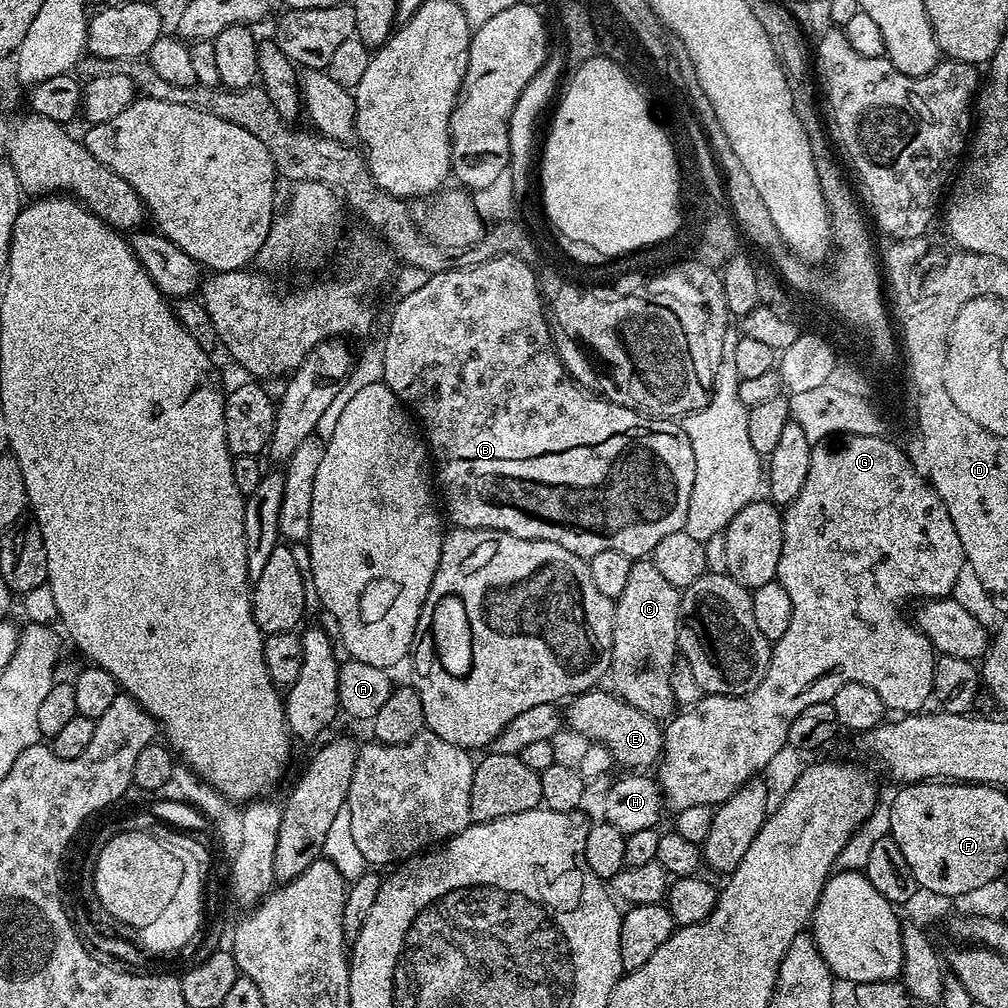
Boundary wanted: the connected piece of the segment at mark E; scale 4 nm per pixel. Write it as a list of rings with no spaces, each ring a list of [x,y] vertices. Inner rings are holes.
[[[602,688],[588,689],[573,697],[565,709],[568,726],[593,743],[603,744],[613,759],[620,765],[632,766],[634,770],[652,767],[661,759],[664,748],[663,727],[648,713],[630,706],[615,693],[606,693]]]

